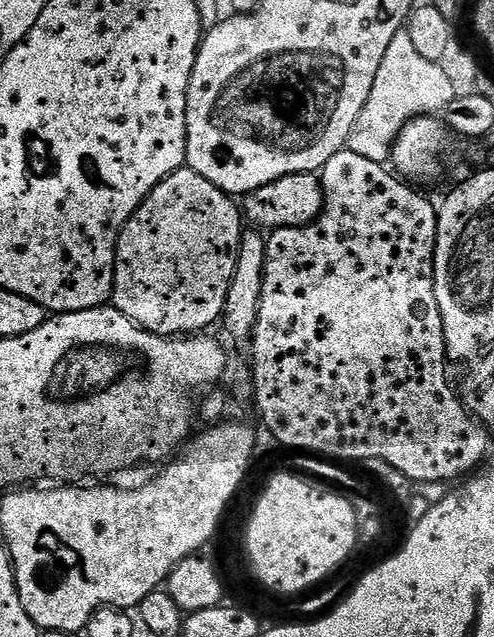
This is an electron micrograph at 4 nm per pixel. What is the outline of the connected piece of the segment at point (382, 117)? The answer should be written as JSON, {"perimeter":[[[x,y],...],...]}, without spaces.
{"perimeter":[[[402,29],[395,33],[395,37],[391,37],[391,46],[387,48],[387,53],[379,64],[379,74],[375,76],[375,85],[371,85],[367,105],[363,105],[363,113],[359,113],[359,118],[351,129],[347,150],[359,153],[359,157],[367,157],[367,161],[388,164],[401,130],[422,115],[436,116],[444,112],[458,94],[458,88],[451,77],[447,77],[440,63],[427,61],[427,57],[422,57],[415,50],[411,33]]]}

